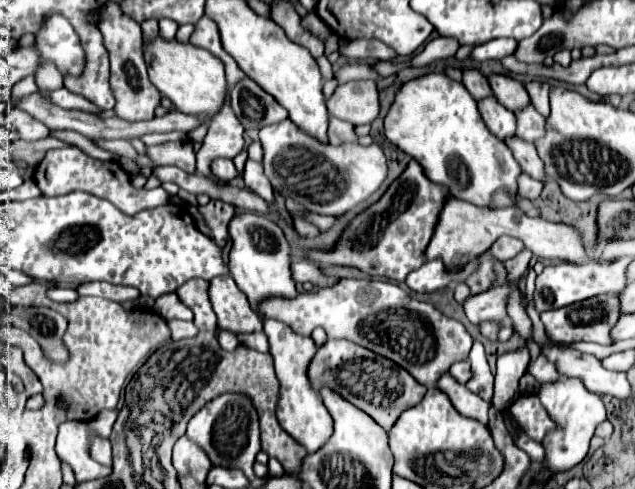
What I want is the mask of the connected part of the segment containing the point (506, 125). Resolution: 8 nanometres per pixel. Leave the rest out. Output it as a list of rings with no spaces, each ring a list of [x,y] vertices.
[[[493,96],[491,100],[479,100],[477,102],[479,114],[485,122],[485,126],[501,140],[505,140],[507,136],[515,134],[515,116],[511,110],[503,108]]]

